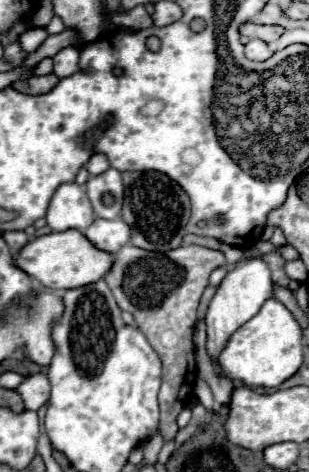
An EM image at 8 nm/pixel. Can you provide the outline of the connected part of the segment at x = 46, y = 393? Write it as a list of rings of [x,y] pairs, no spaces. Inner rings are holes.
[[[44,372],[28,376],[18,388],[16,388],[24,400],[24,406],[28,410],[38,410],[42,404],[50,398],[50,382]]]

